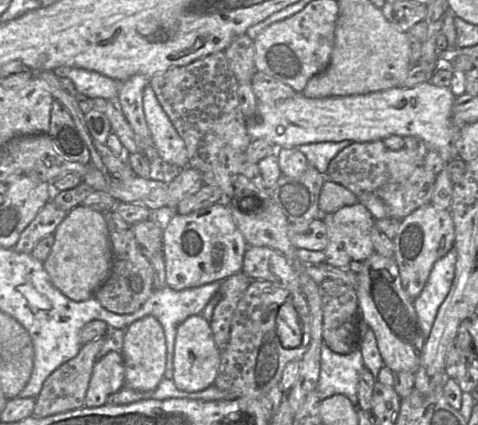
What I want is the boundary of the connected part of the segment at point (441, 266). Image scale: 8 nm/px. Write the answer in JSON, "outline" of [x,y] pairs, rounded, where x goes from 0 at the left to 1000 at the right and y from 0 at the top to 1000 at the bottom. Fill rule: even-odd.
{"outline":[[[948,581],[910,616],[887,678],[864,706],[874,762],[889,798],[897,793],[916,729],[941,687],[954,616],[956,588]]]}

